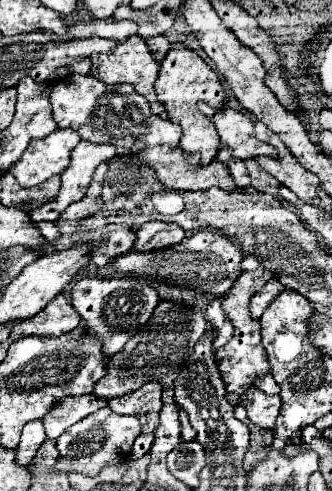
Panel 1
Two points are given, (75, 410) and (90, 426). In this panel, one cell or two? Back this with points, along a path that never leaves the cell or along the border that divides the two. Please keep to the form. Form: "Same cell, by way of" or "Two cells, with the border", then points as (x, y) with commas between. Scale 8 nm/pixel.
Two cells, with the border (55, 441), (72, 424), (76, 424), (76, 422), (79, 422), (82, 418), (89, 416), (100, 408), (107, 407)

